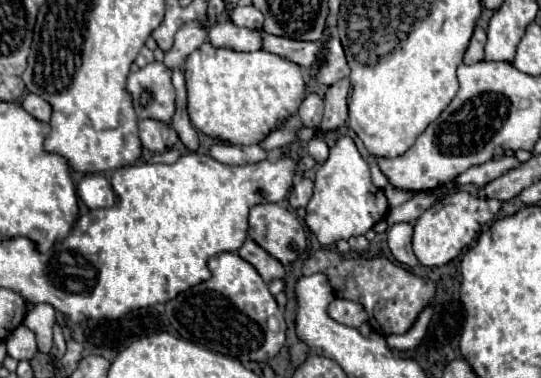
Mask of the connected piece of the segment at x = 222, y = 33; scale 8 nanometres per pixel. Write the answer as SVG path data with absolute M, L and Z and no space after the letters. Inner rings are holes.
M230 19L220 21L208 33L214 47L230 47L234 51L258 51L262 49L262 29L250 31L246 27L234 27Z

